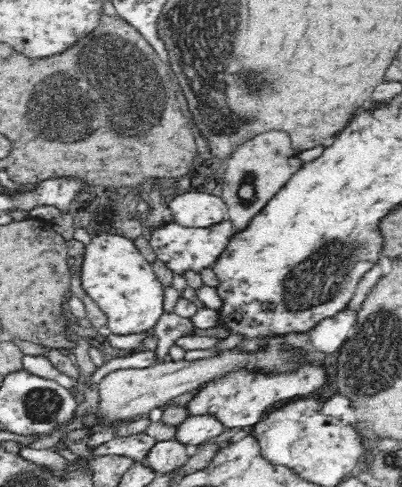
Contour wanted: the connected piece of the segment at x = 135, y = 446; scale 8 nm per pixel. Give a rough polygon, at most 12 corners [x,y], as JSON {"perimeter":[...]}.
{"perimeter":[[147,431],[90,450],[144,461],[157,440]]}

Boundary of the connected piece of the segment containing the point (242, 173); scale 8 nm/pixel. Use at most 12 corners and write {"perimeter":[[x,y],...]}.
{"perimeter":[[284,132],[228,162],[222,199],[232,236],[248,229],[301,167]]}

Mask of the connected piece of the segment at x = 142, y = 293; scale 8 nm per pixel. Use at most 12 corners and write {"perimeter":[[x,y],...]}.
{"perimeter":[[91,238],[80,279],[116,336],[151,330],[164,287],[134,240]]}

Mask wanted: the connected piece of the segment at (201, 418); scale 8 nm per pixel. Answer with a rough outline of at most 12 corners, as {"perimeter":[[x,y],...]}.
{"perimeter":[[191,414],[175,438],[194,447],[220,436],[225,424],[213,414]]}

